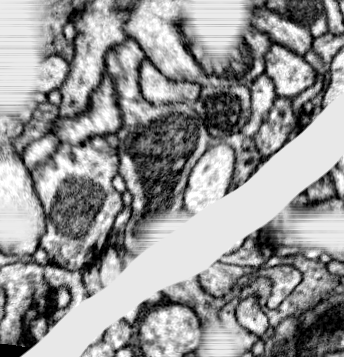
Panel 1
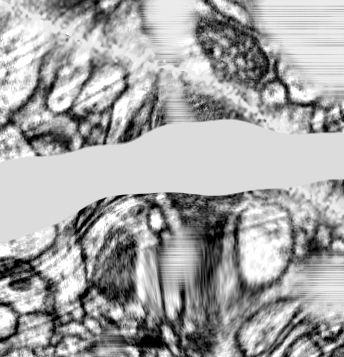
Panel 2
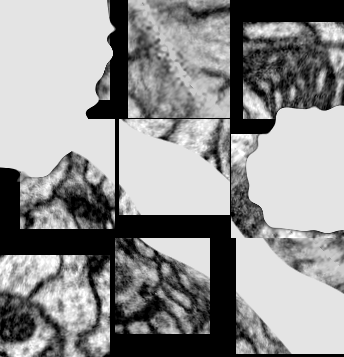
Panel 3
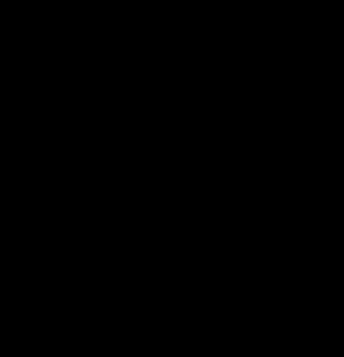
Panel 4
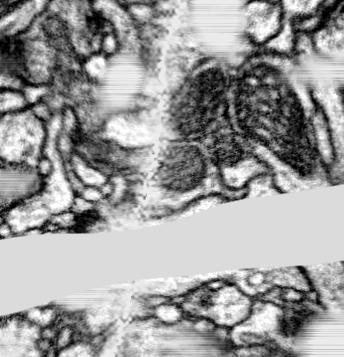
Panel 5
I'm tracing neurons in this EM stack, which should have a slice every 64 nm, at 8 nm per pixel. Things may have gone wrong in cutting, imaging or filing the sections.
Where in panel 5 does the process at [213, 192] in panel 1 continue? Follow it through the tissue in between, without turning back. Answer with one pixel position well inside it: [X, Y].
[128, 130]

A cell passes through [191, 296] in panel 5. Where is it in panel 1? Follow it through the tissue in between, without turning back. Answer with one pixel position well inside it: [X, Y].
[52, 72]

